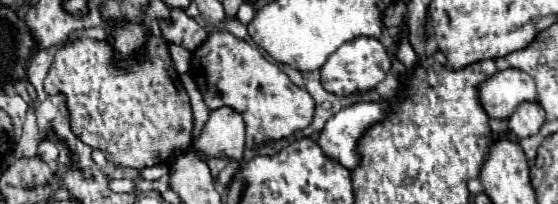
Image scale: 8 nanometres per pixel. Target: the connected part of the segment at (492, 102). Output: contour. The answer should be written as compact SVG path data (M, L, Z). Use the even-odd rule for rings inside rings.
M507 69L489 77L479 87L479 99L489 117L509 119L519 103L537 101L537 89L535 81L527 73L519 69Z

